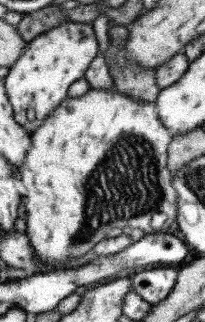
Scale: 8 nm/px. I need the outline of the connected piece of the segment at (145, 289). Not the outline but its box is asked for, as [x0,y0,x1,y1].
[130,268,177,306]

